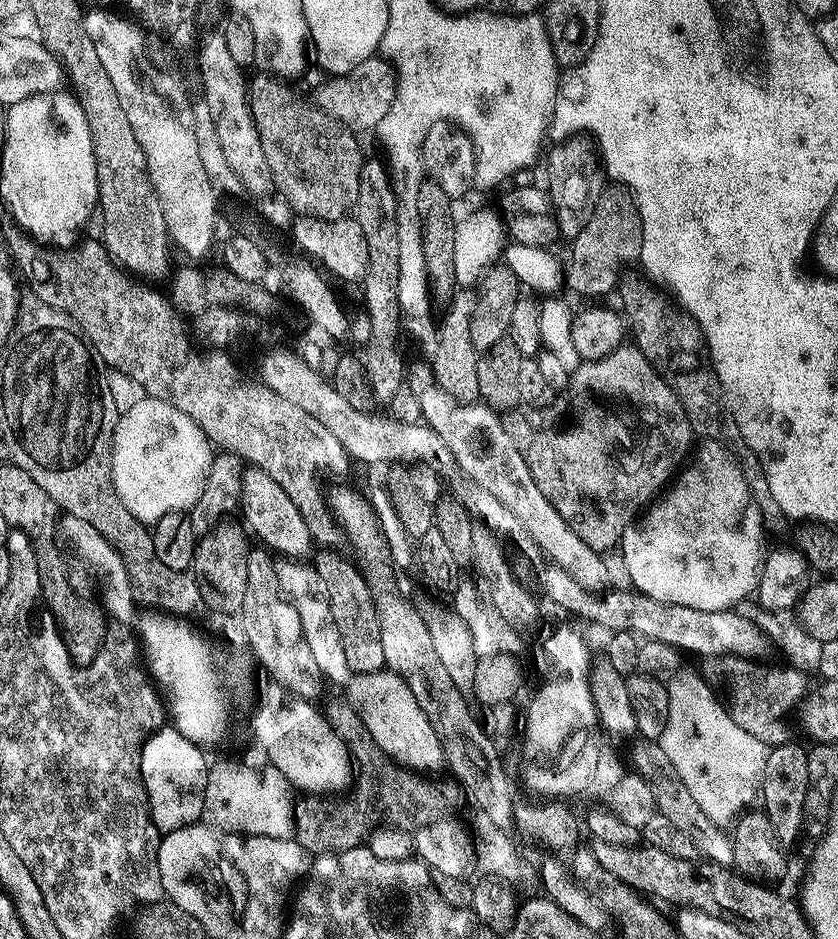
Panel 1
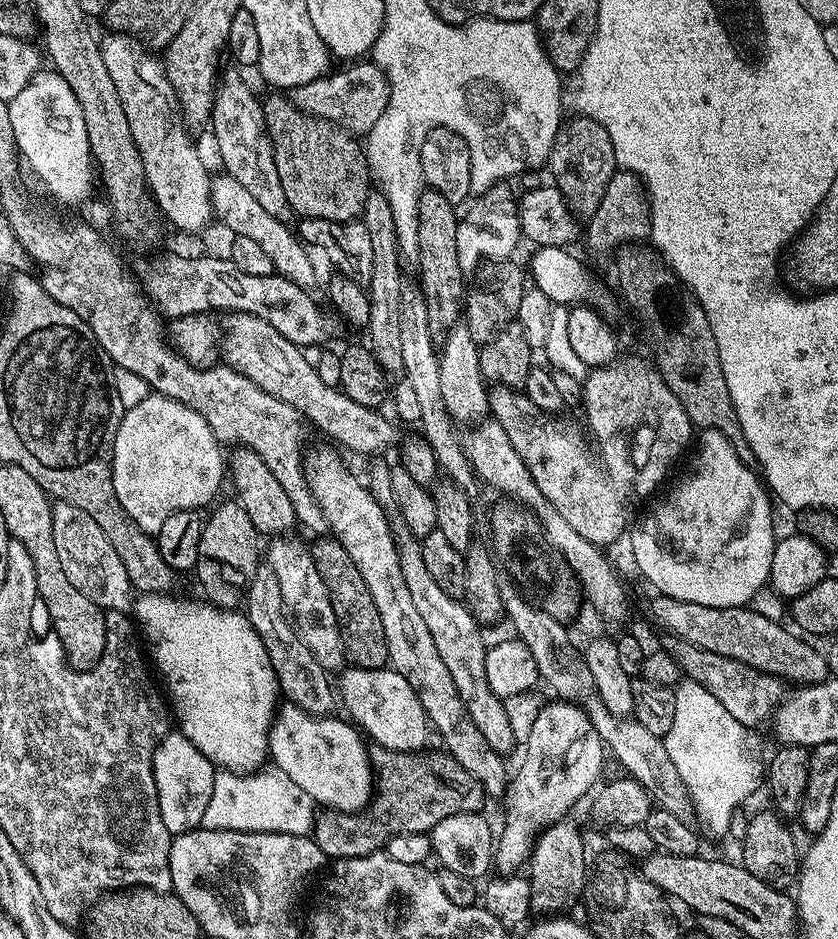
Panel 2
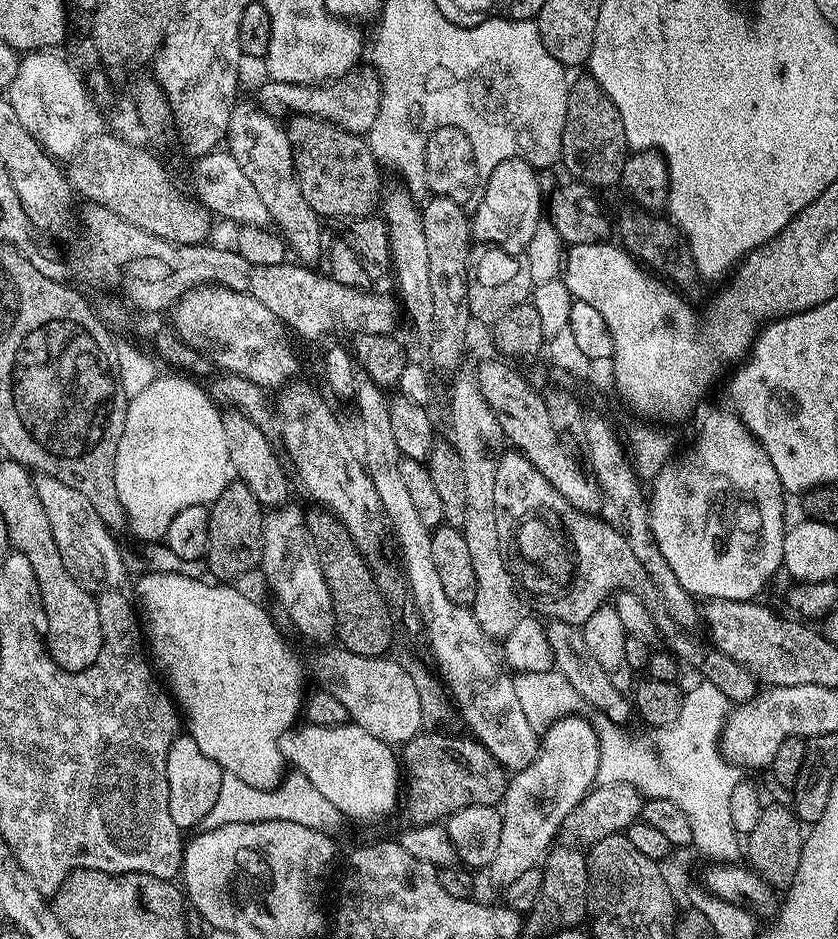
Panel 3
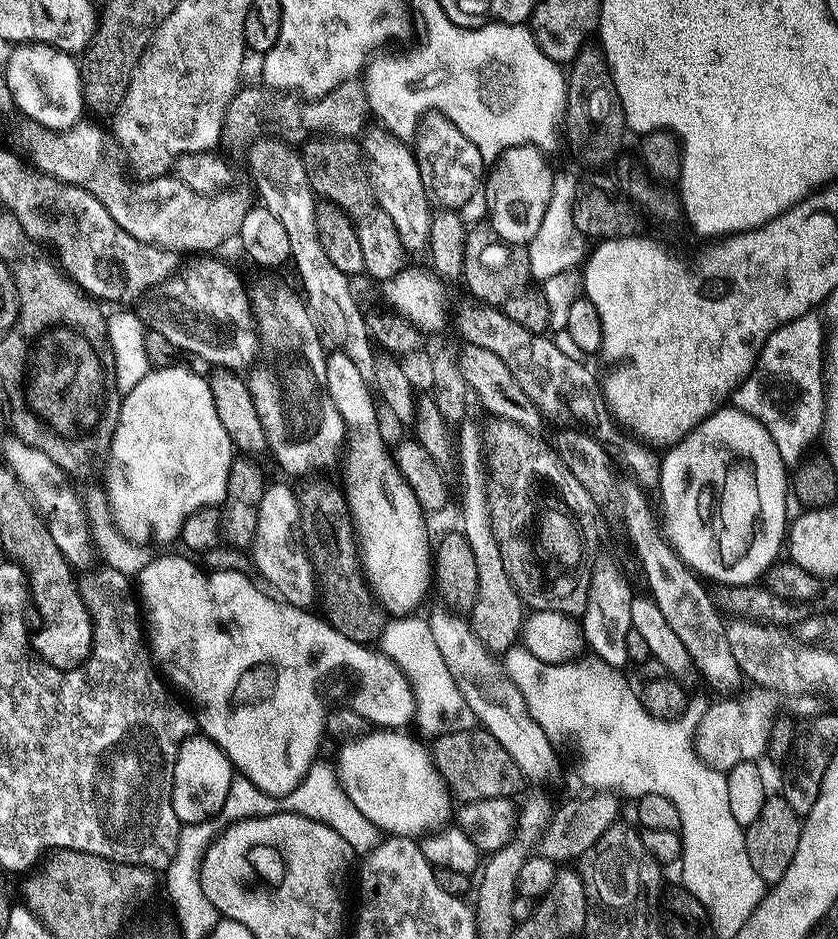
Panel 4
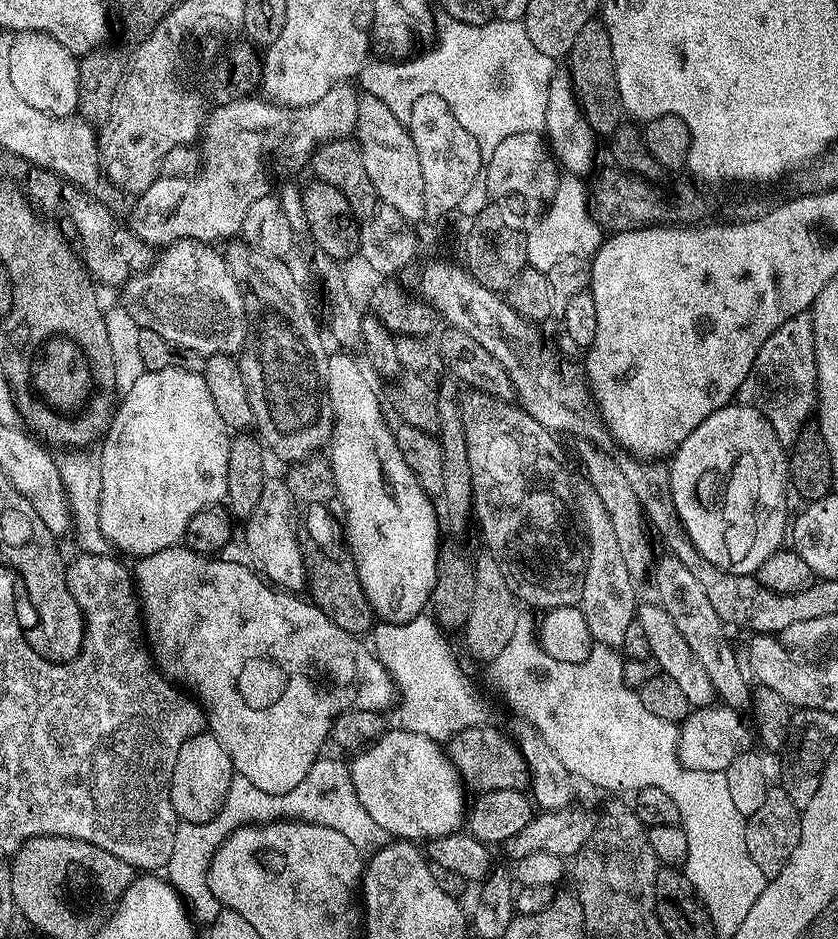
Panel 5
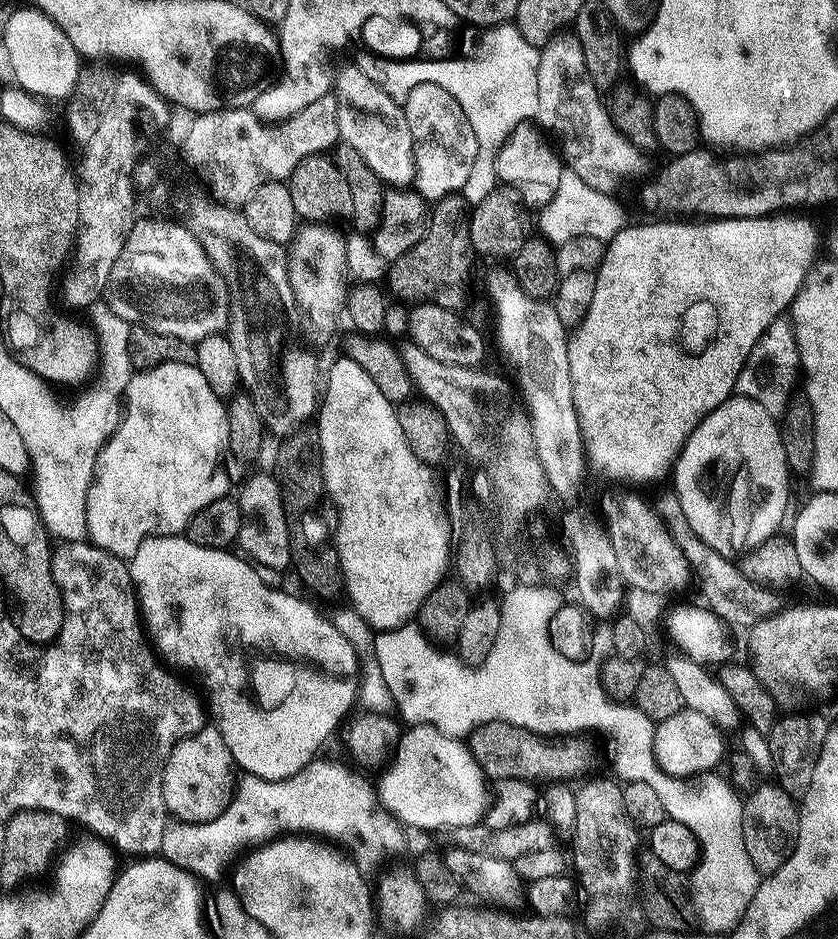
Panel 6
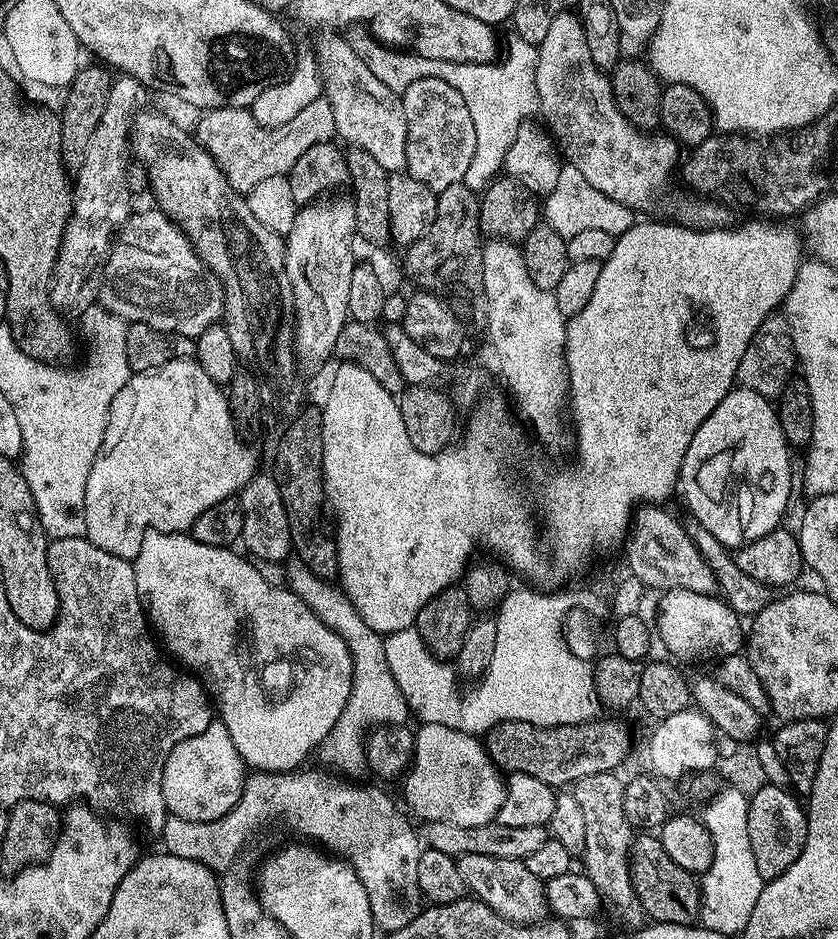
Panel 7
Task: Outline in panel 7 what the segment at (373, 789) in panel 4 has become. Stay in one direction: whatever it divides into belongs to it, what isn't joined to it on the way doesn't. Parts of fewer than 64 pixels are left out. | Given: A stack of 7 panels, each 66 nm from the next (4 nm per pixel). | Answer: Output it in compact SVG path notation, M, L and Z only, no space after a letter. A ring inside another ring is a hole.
M421 723L415 729L415 756L412 757L411 767L403 782L404 796L418 815L428 820L441 820L467 828L493 823L504 801L506 789L501 769L493 763L487 747L477 737L451 729L450 726L426 723Z

